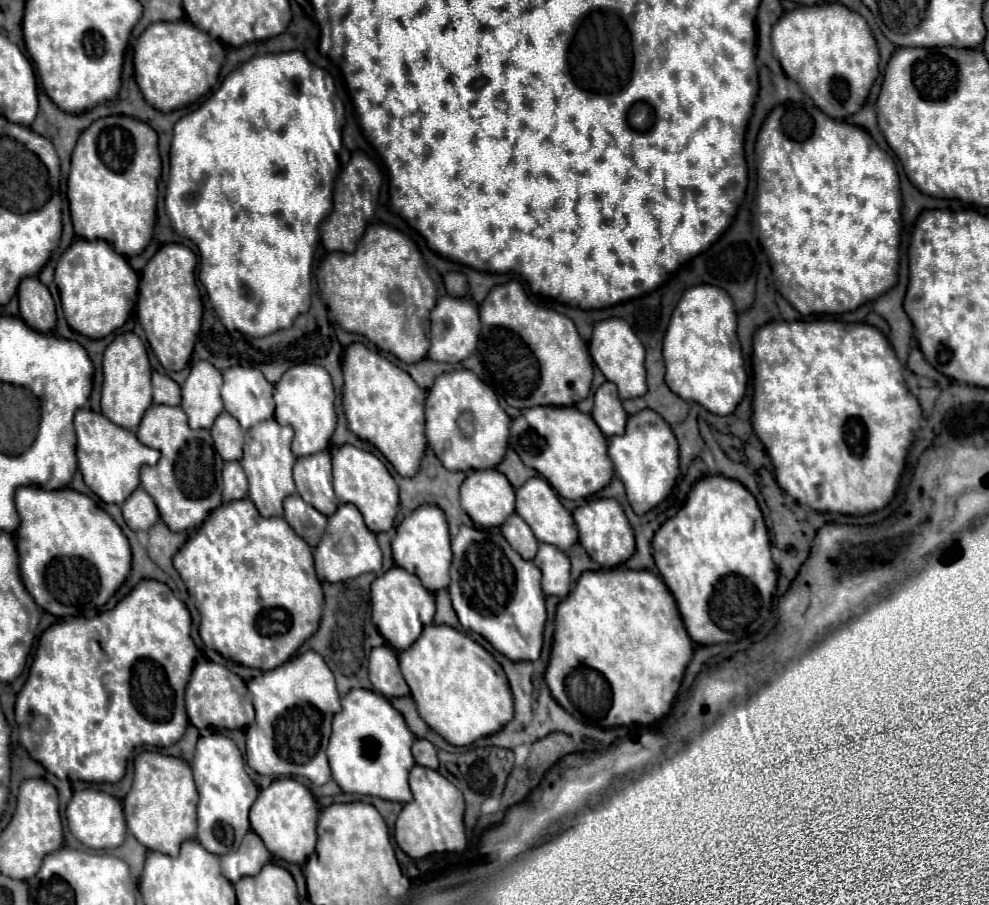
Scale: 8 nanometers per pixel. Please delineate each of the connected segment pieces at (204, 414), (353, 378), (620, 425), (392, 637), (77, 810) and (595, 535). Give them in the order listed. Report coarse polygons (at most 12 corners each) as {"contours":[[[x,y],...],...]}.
{"contours":[[[206,360],[182,384],[192,430],[224,412],[222,374]],[[360,342],[342,372],[348,428],[400,476],[426,450],[422,388]],[[612,382],[596,390],[592,418],[604,436],[624,434],[628,414]],[[392,566],[372,582],[372,622],[398,652],[432,624],[434,594]],[[100,790],[74,792],[66,820],[94,850],[126,838],[120,800]],[[614,498],[574,512],[580,544],[604,568],[626,562],[636,546]]]}

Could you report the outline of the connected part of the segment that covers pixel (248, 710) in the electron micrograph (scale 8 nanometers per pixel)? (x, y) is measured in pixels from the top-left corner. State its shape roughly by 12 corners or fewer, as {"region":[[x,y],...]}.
{"region":[[204,660],[185,708],[196,728],[245,729],[255,719],[244,680]]}

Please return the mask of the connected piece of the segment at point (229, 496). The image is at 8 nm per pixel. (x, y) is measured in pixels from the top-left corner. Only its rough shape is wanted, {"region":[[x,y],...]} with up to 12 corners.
{"region":[[240,462],[224,464],[224,502],[246,498]]}

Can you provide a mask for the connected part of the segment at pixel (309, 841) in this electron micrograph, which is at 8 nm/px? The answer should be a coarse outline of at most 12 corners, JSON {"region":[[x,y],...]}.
{"region":[[286,776],[258,794],[250,826],[272,856],[306,864],[320,808]]}

